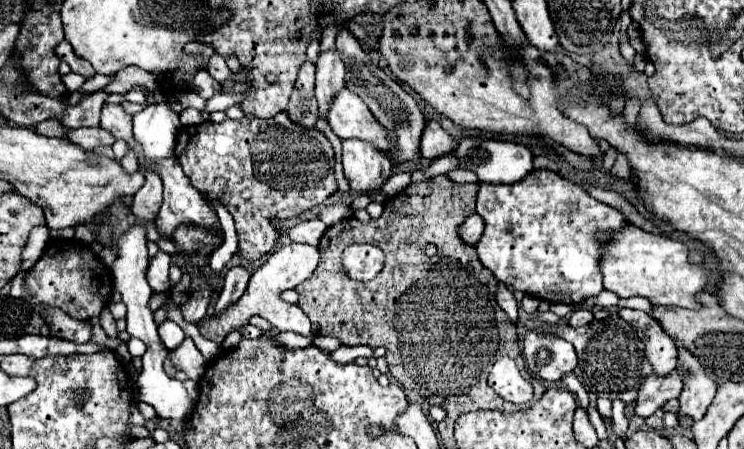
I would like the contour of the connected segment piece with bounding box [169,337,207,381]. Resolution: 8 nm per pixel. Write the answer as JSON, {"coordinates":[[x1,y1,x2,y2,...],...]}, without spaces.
{"coordinates":[[189,337,177,349,169,351,169,359,175,369,187,373,187,377,193,381,197,381,205,373,205,367,207,367,207,359,199,353,199,349]]}

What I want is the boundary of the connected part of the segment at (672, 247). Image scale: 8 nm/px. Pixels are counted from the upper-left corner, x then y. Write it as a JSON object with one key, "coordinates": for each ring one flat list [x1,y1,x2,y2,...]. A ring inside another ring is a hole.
{"coordinates":[[629,223,625,229,621,229,621,233,613,233,601,251,603,289,619,297,645,297,653,305,685,309,701,307,695,301,695,295,707,287,709,273,703,265,691,265,687,261,687,247,681,241,647,233]]}

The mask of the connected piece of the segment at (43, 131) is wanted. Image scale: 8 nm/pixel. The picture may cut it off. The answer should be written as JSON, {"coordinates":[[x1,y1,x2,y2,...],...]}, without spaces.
{"coordinates":[[49,119,36,125,36,132,41,135,49,135,49,137,67,137,69,129,63,127,62,123,57,119]]}

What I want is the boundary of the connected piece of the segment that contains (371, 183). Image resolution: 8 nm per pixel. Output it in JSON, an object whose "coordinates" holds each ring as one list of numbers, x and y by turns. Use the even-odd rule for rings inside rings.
{"coordinates":[[359,139,343,141,343,167,351,191,355,193,377,191,391,175,391,163,387,157,371,143]]}

